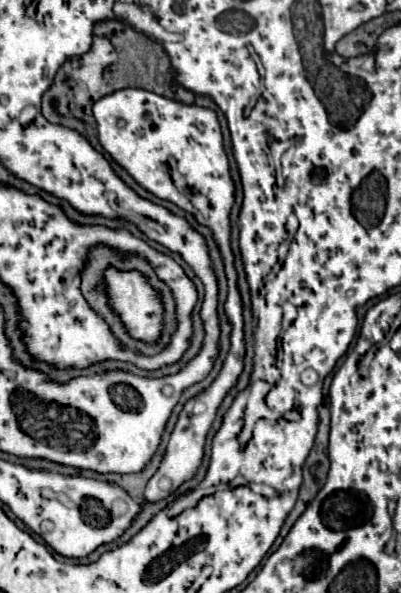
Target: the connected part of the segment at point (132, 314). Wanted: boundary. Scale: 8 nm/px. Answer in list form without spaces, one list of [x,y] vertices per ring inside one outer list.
[[[108,271],[108,285],[110,285],[110,303],[120,313],[124,325],[136,339],[144,341],[156,341],[156,337],[162,331],[162,305],[158,299],[158,293],[146,283],[146,279],[136,271]]]

